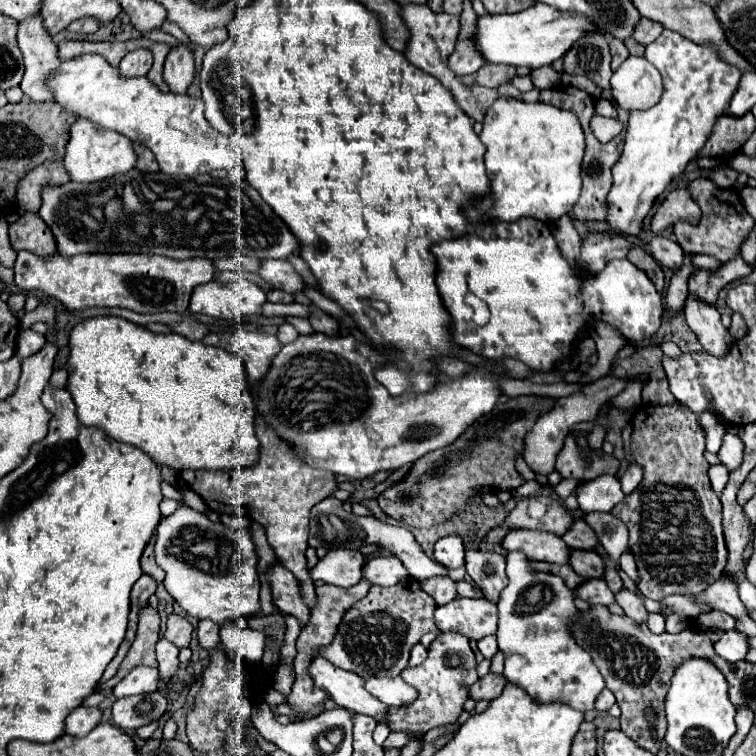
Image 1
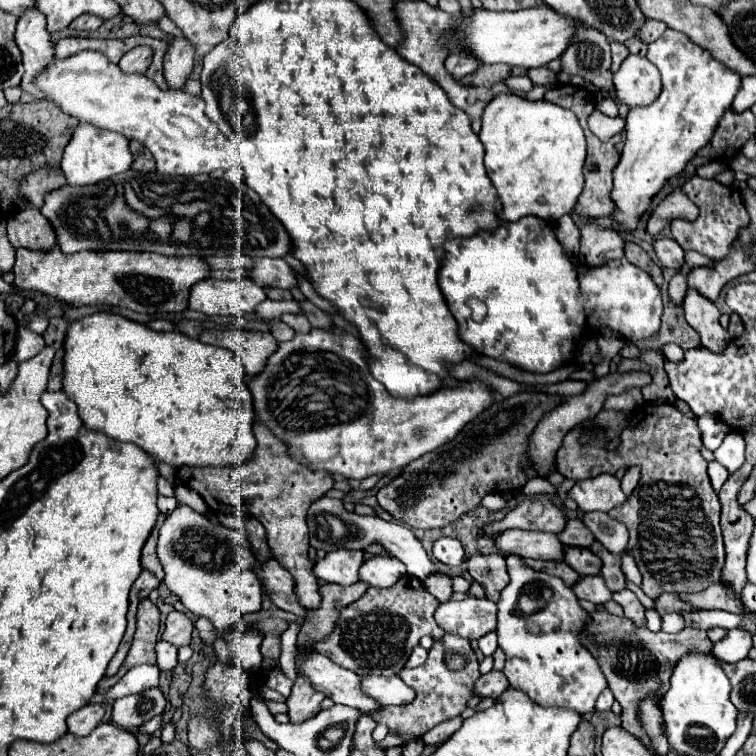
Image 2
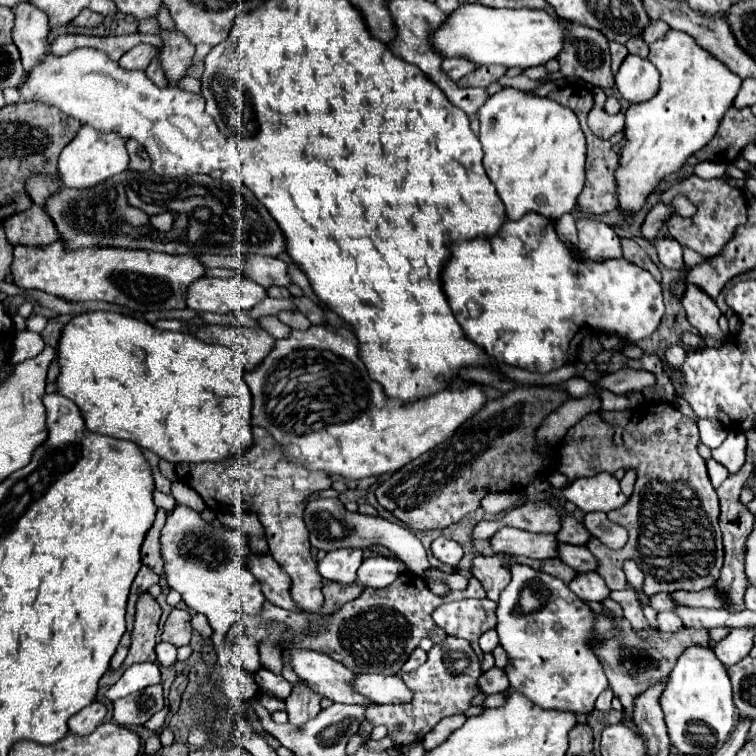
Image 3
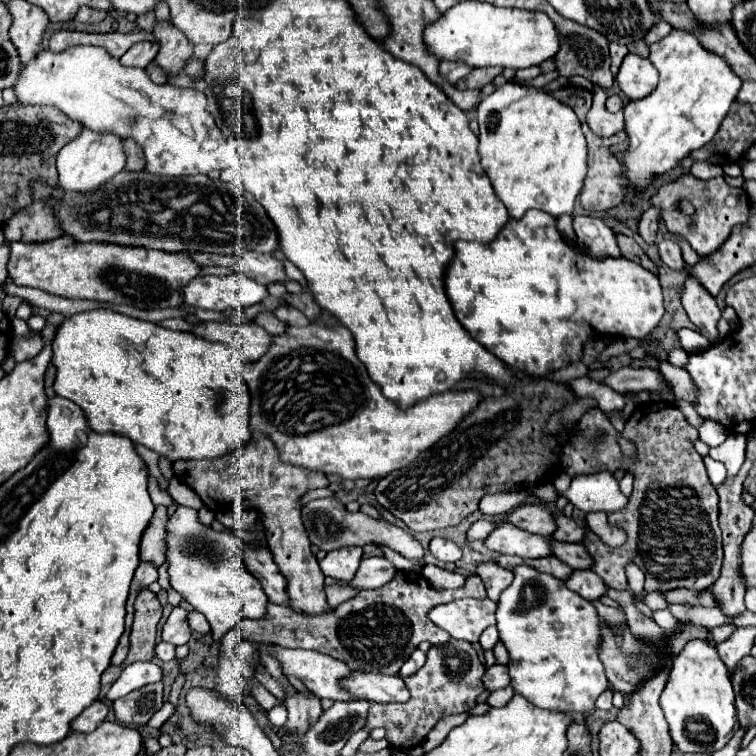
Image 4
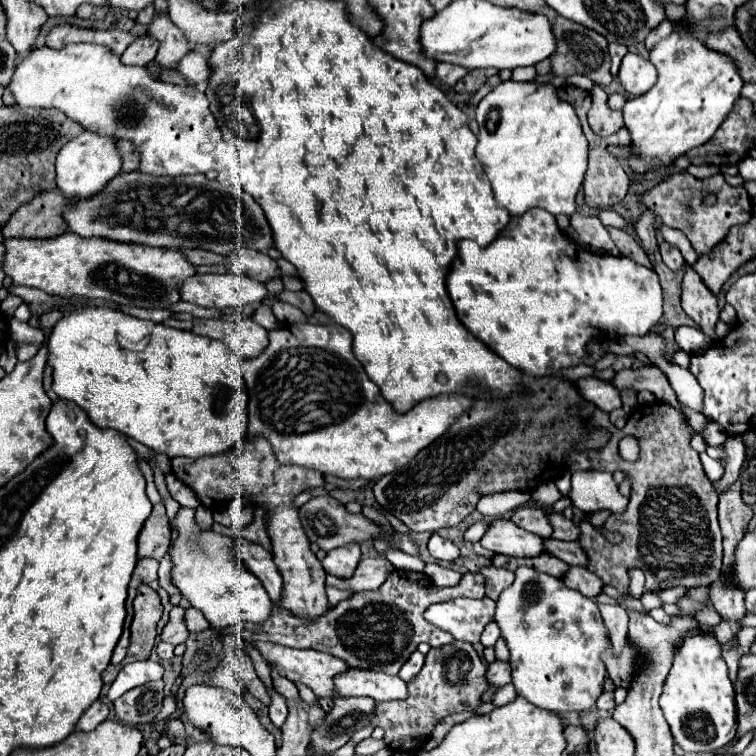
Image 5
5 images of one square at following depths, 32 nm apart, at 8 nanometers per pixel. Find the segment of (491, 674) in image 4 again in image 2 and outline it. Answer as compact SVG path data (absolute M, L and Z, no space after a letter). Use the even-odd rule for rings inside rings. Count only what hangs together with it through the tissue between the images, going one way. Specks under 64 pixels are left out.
M490 670L488 674L484 674L484 676L478 678L474 692L478 696L484 696L486 698L486 696L500 696L506 688L508 688L508 680L506 680L504 672Z

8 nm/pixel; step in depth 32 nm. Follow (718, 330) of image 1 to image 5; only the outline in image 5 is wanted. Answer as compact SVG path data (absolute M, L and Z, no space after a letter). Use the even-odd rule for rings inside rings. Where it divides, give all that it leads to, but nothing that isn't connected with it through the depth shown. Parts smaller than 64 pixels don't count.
M686 264L684 272L686 274L682 280L682 308L704 334L714 338L712 332L720 314L716 296L708 288L704 288L704 280L698 276L698 272L694 272L690 264Z

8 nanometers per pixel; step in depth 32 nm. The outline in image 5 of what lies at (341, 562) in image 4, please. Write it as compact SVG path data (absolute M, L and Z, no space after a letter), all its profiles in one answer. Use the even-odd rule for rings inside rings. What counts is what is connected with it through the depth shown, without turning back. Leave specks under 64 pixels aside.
M352 542L352 544L330 550L326 554L326 558L322 560L322 566L328 574L348 578L348 576L352 576L358 560L360 560L360 546L356 542Z

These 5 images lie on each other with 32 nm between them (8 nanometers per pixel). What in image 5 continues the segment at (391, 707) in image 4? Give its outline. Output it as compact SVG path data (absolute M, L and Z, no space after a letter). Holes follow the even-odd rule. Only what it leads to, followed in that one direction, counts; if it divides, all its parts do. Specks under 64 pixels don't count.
M454 640L448 646L430 648L418 678L408 682L408 698L378 702L372 726L380 726L384 730L384 742L388 748L414 754L416 750L424 748L430 732L442 718L466 708L476 710L482 704L482 694L488 690L488 686L486 666L468 642Z

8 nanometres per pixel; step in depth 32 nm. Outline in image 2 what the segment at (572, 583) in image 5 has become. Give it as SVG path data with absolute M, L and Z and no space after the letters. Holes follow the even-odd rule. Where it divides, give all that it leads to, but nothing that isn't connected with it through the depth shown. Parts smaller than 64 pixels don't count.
M580 576L570 588L580 600L590 600L594 604L604 604L612 598L612 592L604 584L602 576Z

